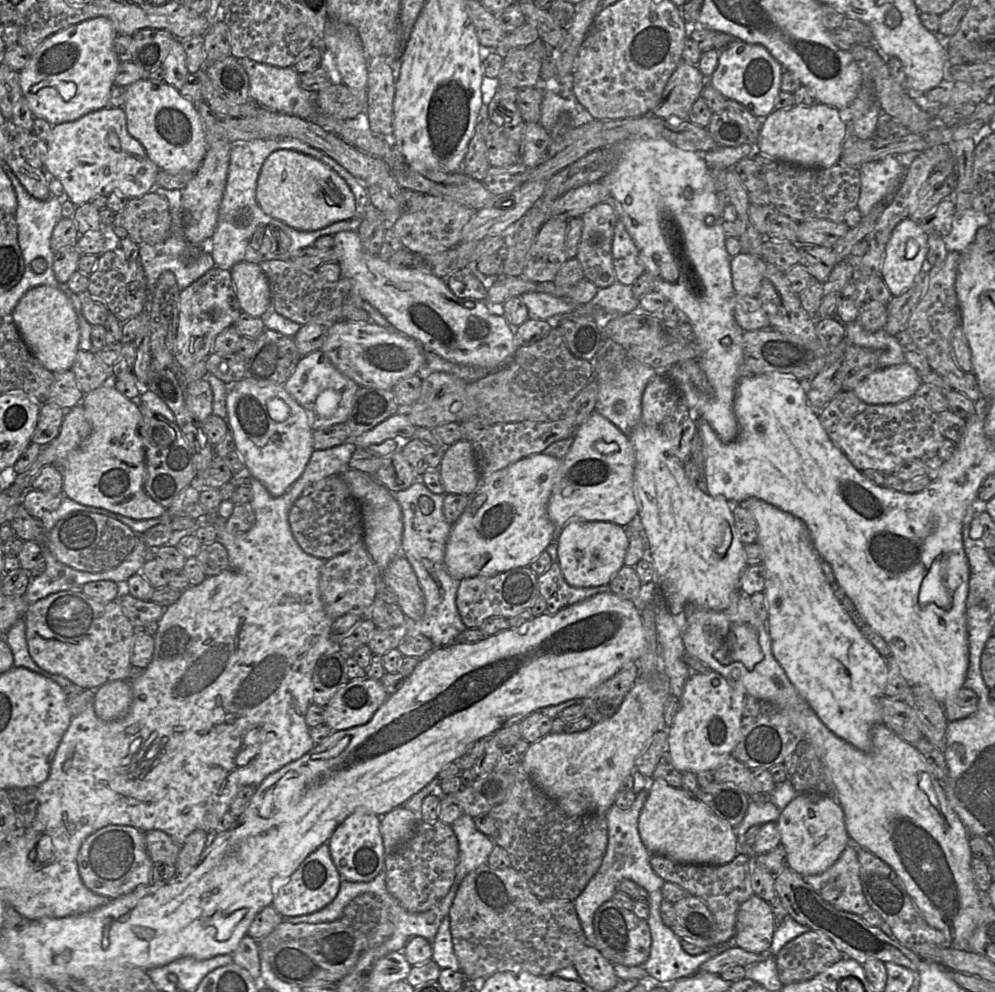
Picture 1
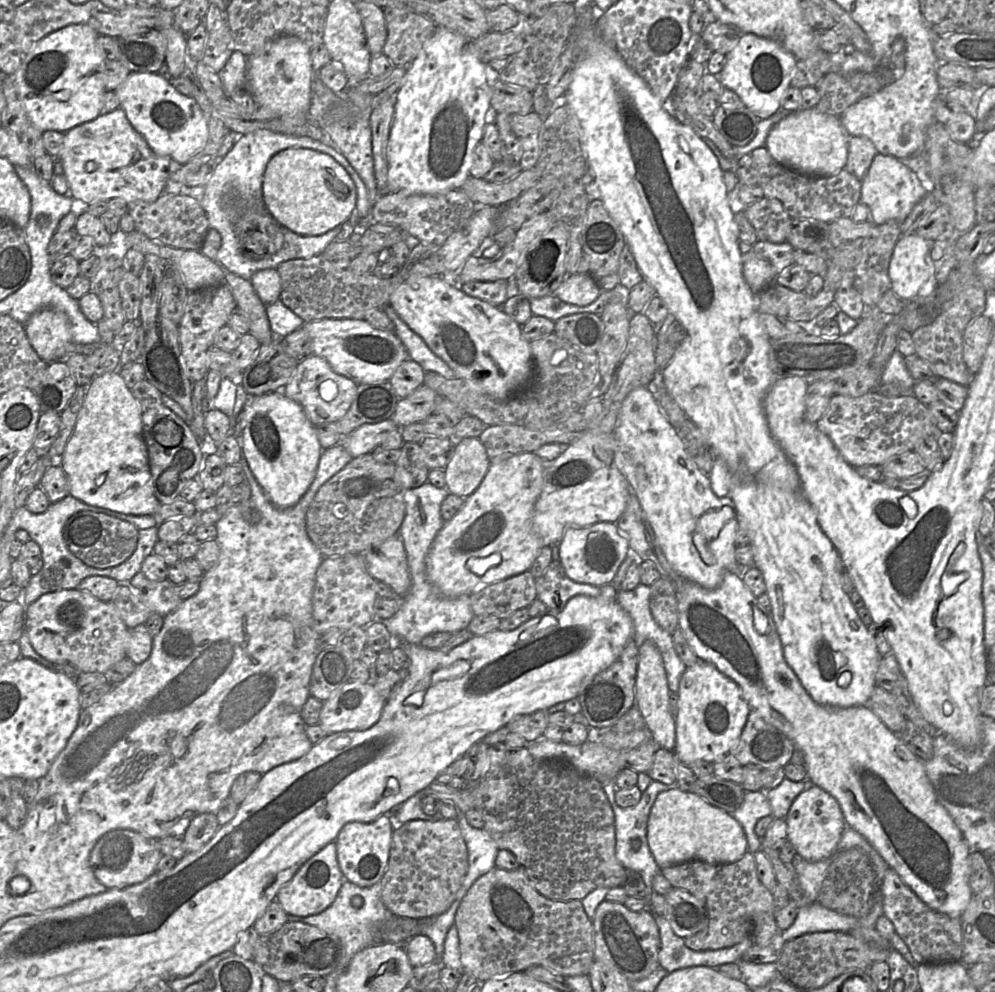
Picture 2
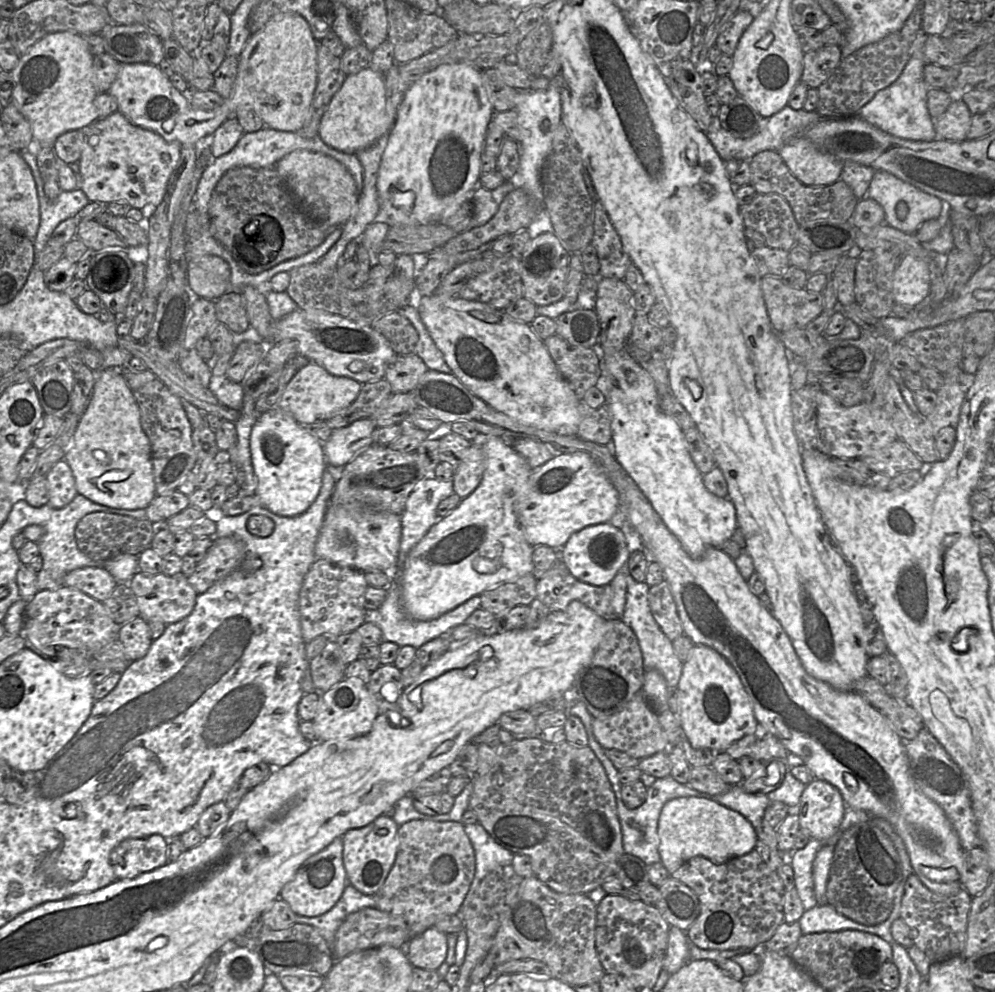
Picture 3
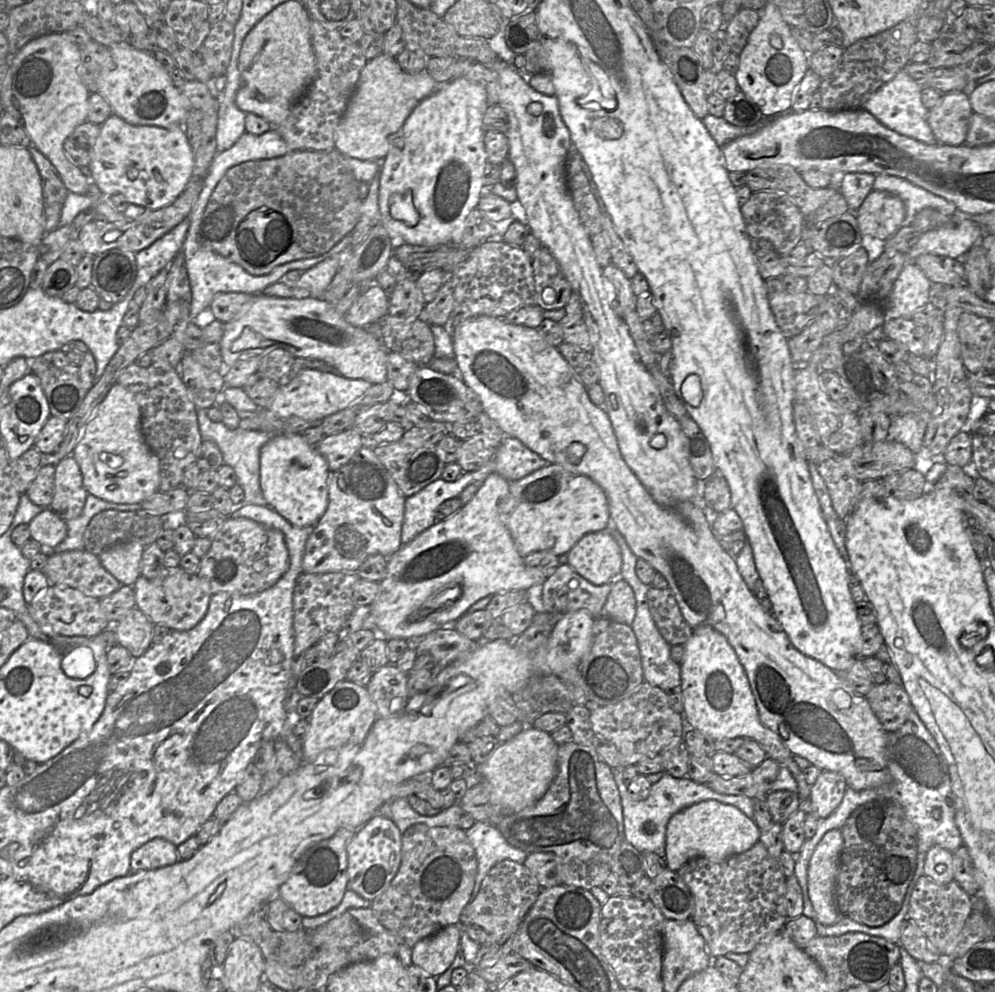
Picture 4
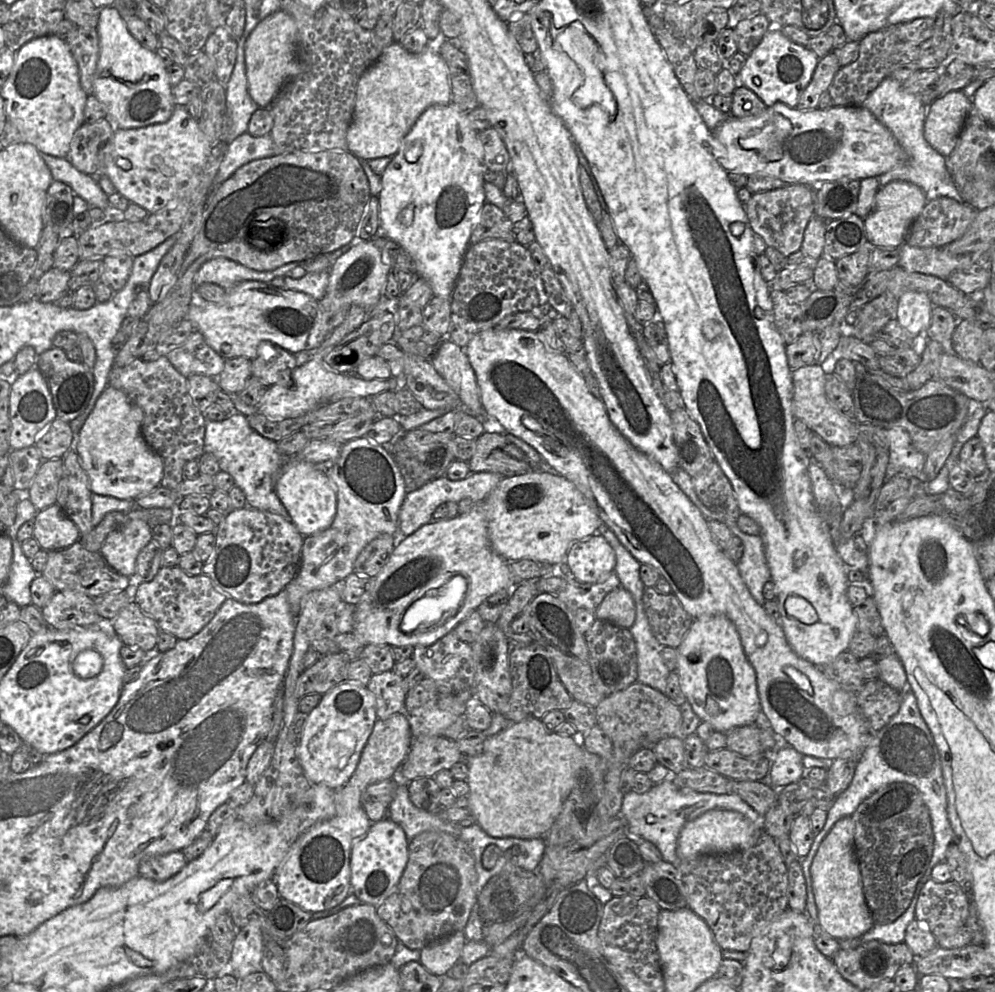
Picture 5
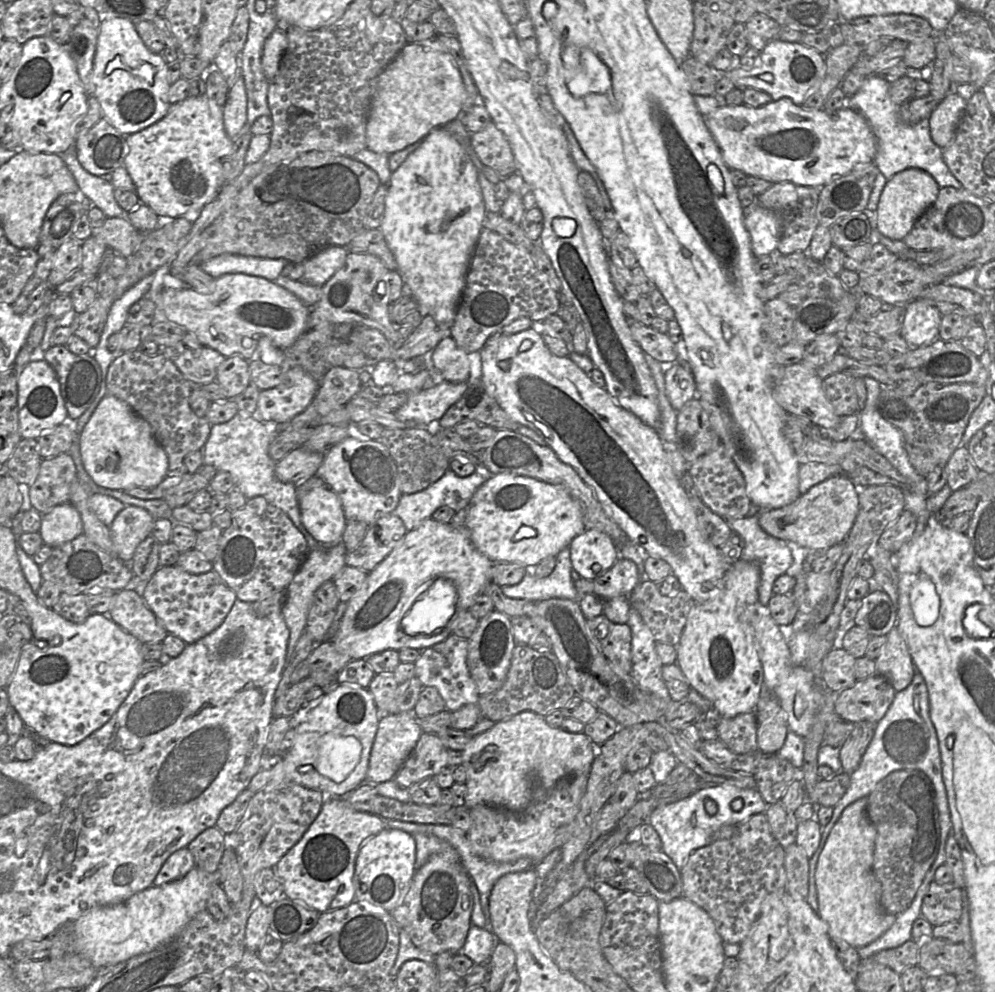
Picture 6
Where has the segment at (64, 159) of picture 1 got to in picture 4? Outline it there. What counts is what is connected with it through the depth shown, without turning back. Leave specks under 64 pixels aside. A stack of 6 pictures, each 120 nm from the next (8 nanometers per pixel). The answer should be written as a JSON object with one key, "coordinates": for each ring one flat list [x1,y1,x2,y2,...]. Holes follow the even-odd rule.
{"coordinates":[[112,114,100,126,88,168,91,181,104,196,123,195,130,204,142,206,147,210,158,210,174,203,184,191,192,177,194,155,183,125,172,125,168,128,131,125]]}

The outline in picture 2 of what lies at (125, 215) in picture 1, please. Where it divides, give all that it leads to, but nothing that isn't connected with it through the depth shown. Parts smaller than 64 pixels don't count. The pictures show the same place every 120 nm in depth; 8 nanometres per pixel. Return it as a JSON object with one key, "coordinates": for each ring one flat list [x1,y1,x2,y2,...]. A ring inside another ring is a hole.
{"coordinates":[[163,193,154,202,136,201,128,203,128,211,135,224,135,230,144,234,154,242,182,250,199,250,203,244,206,233,210,228,205,211,200,206,198,199,190,194,172,195]]}

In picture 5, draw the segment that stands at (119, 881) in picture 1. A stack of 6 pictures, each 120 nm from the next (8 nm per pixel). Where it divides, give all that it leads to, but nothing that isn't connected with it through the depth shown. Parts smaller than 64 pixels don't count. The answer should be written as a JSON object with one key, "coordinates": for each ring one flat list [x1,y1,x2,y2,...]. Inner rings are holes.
{"coordinates":[[182,851,146,856,138,866,139,875,154,881,165,881,177,874,188,862]]}

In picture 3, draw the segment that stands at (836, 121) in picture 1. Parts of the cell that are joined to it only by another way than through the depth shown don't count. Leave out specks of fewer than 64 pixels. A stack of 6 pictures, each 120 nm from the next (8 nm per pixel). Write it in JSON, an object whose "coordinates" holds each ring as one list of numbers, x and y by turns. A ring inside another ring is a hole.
{"coordinates":[[804,136,790,140,778,153,790,172,806,186,831,185,840,179,843,162,820,151]]}

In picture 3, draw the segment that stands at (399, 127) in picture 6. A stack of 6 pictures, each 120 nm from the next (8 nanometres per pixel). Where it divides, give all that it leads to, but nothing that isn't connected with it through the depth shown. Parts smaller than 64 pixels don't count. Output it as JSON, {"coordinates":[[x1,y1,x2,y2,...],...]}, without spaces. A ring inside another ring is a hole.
{"coordinates":[[366,67,348,75,330,101,322,116,319,137,328,146,348,154,356,154,378,140,388,136,394,117,386,111,386,86,384,74]]}

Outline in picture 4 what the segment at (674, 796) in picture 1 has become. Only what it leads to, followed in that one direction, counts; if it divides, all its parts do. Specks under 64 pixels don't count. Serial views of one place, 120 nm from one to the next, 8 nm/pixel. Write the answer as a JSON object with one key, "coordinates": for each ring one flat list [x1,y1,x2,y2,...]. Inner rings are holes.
{"coordinates":[[716,800,693,804,675,813,666,828,665,862,669,870,677,872,694,858,720,863,744,853,759,841,760,829,737,807]]}

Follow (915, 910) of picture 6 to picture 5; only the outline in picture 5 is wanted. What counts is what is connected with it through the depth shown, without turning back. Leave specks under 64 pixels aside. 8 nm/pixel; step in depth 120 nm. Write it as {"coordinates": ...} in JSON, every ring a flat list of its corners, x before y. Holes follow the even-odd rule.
{"coordinates":[[933,868,926,869,916,886,909,907,900,917,886,925,874,924,869,931,860,937,838,940,840,948,851,950,869,941,878,941,885,944,899,944,903,942,908,924,915,919,915,907,919,893,924,884,931,879,932,869]]}

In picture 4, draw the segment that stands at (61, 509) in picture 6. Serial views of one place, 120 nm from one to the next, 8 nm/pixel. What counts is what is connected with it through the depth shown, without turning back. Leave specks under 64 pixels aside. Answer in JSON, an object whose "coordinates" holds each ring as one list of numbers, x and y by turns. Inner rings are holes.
{"coordinates":[[44,508,29,523,31,538,43,548,54,548,67,536,66,521,51,508]]}

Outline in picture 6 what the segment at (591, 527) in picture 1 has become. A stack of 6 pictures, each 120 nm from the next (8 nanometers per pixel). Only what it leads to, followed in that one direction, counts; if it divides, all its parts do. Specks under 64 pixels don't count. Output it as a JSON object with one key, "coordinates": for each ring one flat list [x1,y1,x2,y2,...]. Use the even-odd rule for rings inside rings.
{"coordinates":[[585,529,569,545,572,569,583,579,594,580,618,560,618,545,607,534]]}

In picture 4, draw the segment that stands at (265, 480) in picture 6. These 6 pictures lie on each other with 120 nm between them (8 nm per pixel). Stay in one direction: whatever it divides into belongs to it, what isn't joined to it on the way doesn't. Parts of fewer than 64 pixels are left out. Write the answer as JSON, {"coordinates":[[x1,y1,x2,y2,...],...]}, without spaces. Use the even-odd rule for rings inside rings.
{"coordinates":[[197,409,196,413,202,440,212,441,219,447,224,464,234,469,237,475,237,483,244,490,245,503,267,506,260,486,260,451,273,436,263,431,241,428,230,430,222,422,214,423,211,421,207,416,207,409]]}

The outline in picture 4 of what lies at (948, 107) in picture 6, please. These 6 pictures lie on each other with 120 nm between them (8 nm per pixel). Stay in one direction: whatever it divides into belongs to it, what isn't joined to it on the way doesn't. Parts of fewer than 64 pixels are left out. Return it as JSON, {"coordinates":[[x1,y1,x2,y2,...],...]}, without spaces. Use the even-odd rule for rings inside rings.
{"coordinates":[[952,91,942,94,940,101,928,111,927,120,937,142,950,146,960,146,965,144,972,114,968,95,962,91]]}

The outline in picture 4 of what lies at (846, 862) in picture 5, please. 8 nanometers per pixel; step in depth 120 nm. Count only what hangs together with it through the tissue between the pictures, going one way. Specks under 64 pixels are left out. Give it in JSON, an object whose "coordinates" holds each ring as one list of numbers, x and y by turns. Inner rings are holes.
{"coordinates":[[840,829,826,832,808,865,808,895,816,913,815,922,830,926,841,918,835,901,835,884,843,836]]}

